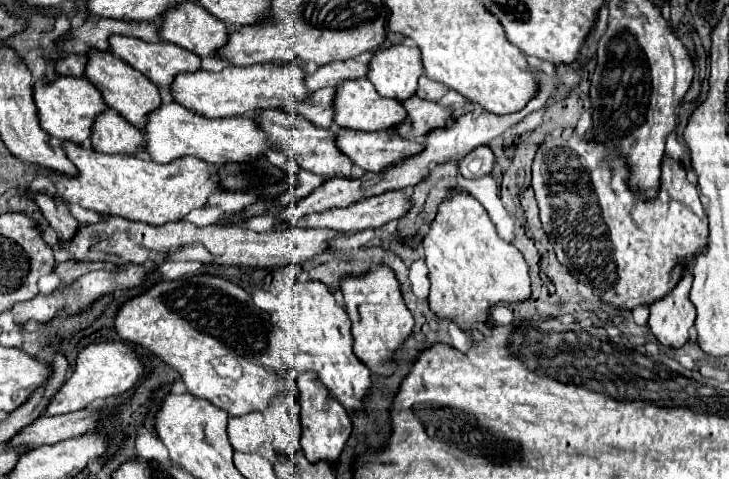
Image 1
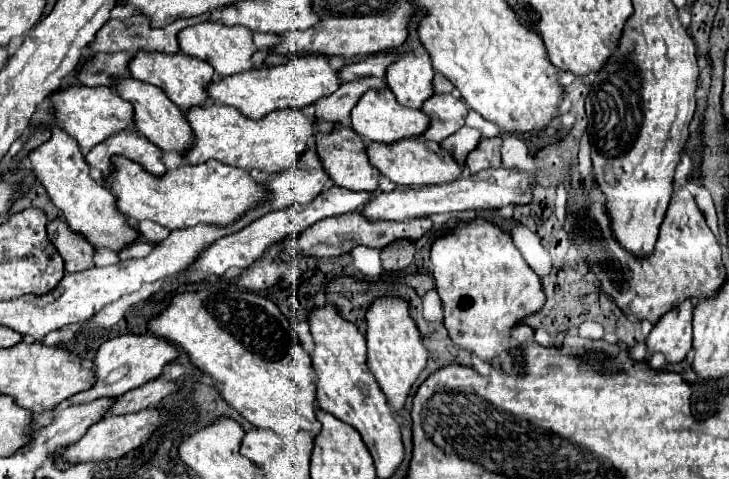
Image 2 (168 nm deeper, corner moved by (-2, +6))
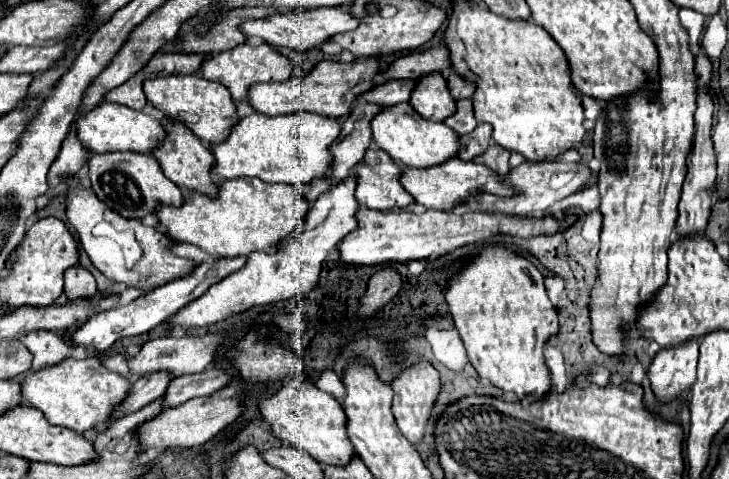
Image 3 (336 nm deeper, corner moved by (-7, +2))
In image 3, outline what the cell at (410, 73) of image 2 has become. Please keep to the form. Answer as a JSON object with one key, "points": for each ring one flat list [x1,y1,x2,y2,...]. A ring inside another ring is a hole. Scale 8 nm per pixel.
{"points":[[440,72,420,76,420,80,416,80,410,104,422,118,430,122,442,122,456,110,456,102,450,96,446,80,442,78]]}

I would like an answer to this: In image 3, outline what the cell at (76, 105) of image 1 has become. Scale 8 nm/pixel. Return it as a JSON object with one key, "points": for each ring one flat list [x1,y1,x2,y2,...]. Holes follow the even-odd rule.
{"points":[[108,100,100,104,100,108,92,108,92,112,78,112,74,124,76,124,76,134,80,136,80,142,84,144,84,148,88,148,94,154,112,152,112,150,152,152,164,140,164,134,166,134,162,124,156,118]]}

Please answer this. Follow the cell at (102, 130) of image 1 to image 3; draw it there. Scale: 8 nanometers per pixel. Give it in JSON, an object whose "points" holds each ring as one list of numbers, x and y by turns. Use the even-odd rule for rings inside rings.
{"points":[[106,152,106,154,94,154,92,160,88,162,90,166,90,180,96,196,112,208,114,212,130,218,142,218,158,204,172,204,180,206,182,204,182,192,168,180,158,164,158,160,148,154,144,156,142,152]]}

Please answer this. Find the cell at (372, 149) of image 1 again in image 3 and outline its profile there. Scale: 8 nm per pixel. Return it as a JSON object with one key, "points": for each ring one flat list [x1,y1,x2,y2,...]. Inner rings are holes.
{"points":[[460,158,446,160,444,164,436,164,436,168,402,168,400,184,412,194,412,198,420,204,424,204,428,210,452,210,454,204,466,200,468,196,474,196,478,192,492,192,498,196,508,196,512,190,504,184,500,184,498,176,486,166,464,162]]}

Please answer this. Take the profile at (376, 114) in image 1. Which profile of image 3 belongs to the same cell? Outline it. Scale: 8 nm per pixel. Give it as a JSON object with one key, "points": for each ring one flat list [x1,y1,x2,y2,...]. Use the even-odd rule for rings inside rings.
{"points":[[394,104,388,106,388,112,380,112,380,116,372,120,372,136,374,144,388,152,392,160,402,166,428,168,458,154,458,134,442,122,430,122,422,116,416,116,416,110,410,104]]}

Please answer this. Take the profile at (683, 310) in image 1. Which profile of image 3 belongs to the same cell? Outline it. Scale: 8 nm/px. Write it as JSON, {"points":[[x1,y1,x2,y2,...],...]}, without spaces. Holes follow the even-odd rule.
{"points":[[688,340,688,344,660,350,648,366,648,378,654,394,668,402,688,390,696,380,696,362,698,340]]}

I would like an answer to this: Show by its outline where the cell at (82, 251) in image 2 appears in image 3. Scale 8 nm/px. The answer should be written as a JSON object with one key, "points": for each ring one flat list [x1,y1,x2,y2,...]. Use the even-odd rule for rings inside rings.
{"points":[[76,264,72,268,66,270,64,276,66,284,64,284,64,294,68,298,80,298,80,296,94,296,96,290,96,278,92,276,92,272,88,268,84,268,82,264]]}

